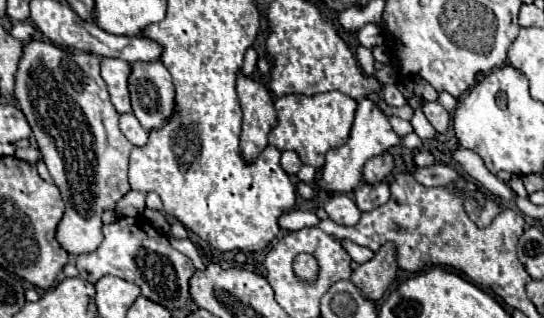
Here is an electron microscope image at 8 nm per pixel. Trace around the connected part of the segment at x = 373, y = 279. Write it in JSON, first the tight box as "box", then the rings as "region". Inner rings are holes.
{"box":[351,242,397,300],"region":[[[385,242],[375,256],[361,264],[357,270],[353,270],[351,280],[369,296],[371,300],[379,300],[387,286],[393,282],[397,274],[397,246],[393,242]]]}

